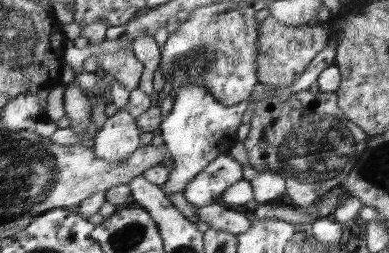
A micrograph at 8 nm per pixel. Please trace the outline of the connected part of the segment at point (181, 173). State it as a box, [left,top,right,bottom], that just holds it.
[159,83,278,195]

